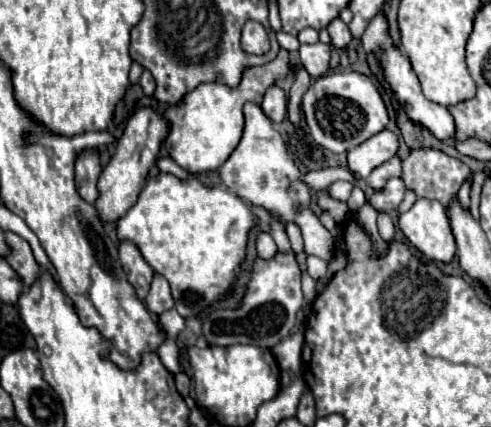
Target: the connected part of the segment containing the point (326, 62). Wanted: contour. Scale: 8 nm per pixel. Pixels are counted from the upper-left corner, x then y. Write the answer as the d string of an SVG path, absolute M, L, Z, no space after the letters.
M322 42L302 44L300 58L306 72L312 78L320 78L330 70L330 44L322 44Z

